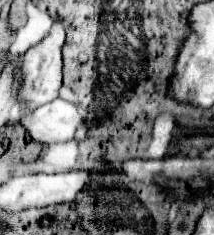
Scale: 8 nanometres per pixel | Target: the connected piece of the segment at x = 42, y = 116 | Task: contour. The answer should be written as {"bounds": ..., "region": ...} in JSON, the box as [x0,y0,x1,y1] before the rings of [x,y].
{"bounds":[19,98,83,144],"region":[[[55,98],[35,110],[25,110],[19,122],[33,140],[41,144],[55,144],[73,140],[83,118],[75,104]]]}

